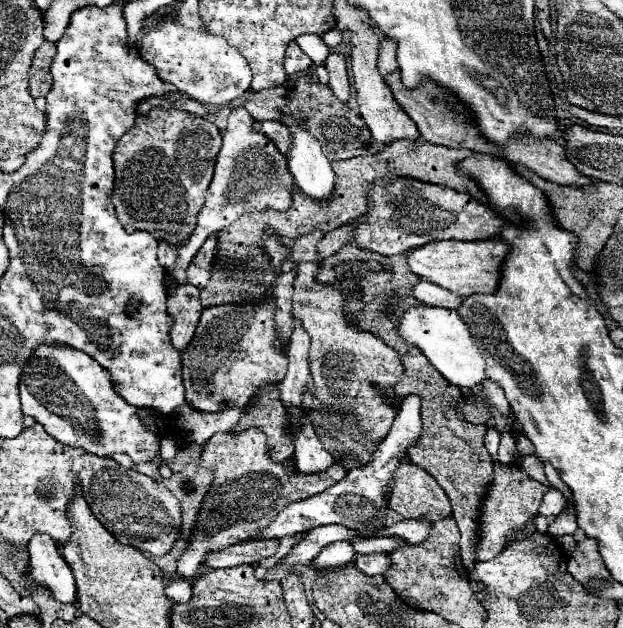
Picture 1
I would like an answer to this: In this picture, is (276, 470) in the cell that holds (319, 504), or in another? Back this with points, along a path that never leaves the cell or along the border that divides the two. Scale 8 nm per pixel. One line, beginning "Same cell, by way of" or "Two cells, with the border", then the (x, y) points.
Two cells, with the border (274, 519), (280, 514), (280, 511), (284, 510), (284, 507), (320, 494), (332, 485), (339, 483), (346, 475)

